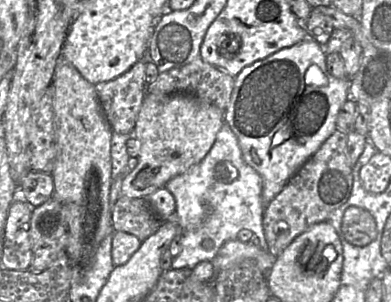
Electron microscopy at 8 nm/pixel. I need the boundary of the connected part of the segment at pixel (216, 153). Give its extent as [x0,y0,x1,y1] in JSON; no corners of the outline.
[165,123,268,269]

